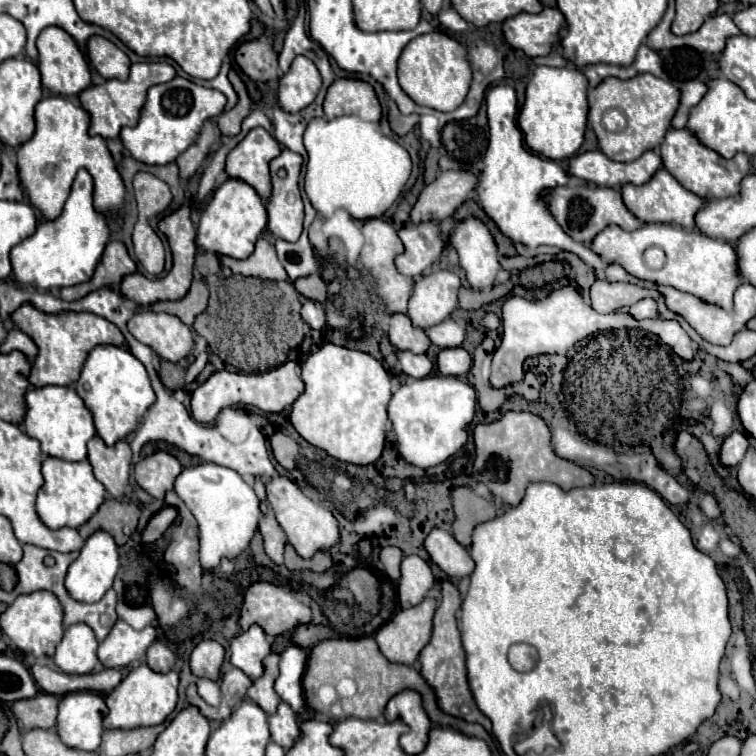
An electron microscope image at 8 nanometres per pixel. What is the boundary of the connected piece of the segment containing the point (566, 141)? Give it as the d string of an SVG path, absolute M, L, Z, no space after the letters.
M536 67L528 87L526 82L516 80L513 83L517 95L518 106L521 108L518 117L518 127L524 133L526 145L554 161L572 157L582 141L586 131L586 115L588 115L588 101L586 101L586 87L588 81L576 67Z

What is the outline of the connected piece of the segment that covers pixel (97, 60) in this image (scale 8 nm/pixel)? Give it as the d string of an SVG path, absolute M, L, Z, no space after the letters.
M98 35L90 37L88 39L88 57L104 79L126 81L128 71L130 71L130 59L112 41L98 37Z

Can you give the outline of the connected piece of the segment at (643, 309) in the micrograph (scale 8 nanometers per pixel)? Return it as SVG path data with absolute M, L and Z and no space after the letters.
M646 297L638 303L634 303L628 313L636 319L648 319L648 317L658 317L658 307L656 307L656 301L652 297Z

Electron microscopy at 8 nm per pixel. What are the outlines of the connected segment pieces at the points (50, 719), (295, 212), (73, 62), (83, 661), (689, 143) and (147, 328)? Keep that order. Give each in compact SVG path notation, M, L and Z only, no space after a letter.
M38 693L26 701L14 701L12 711L26 729L52 729L58 717L58 699L50 693Z
M284 149L274 161L270 161L270 173L272 173L272 197L266 205L268 209L268 229L284 239L284 241L298 241L302 233L302 221L304 221L304 205L300 197L300 171L302 171L302 157L292 153L290 149Z
M56 25L46 27L40 35L38 35L38 69L42 75L42 85L48 87L52 93L56 95L78 95L82 89L90 87L90 69L88 63L84 59L84 55L80 53L80 49L76 47L76 41L64 31L58 29Z
M88 625L66 627L64 639L56 647L54 663L60 671L70 675L86 675L100 667L98 661L98 639Z
M670 129L662 143L662 163L664 169L688 191L702 199L722 199L730 193L738 193L742 177L750 173L750 159L744 153L736 153L732 159L724 159L716 151L700 143L700 139L690 129Z
M136 313L128 321L128 329L138 341L150 345L150 349L156 351L162 359L174 363L186 357L194 347L192 329L168 313Z

